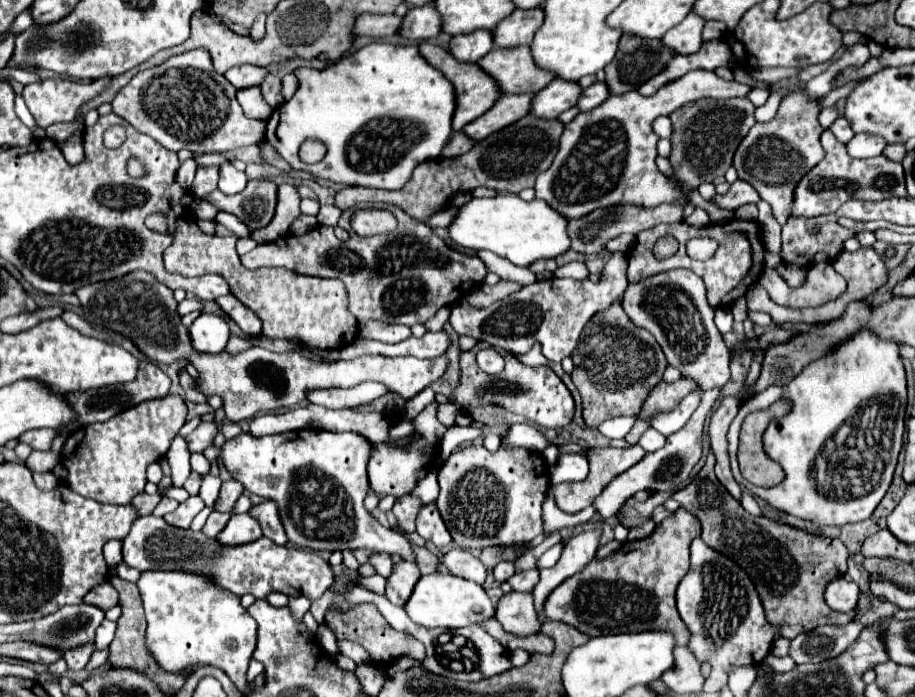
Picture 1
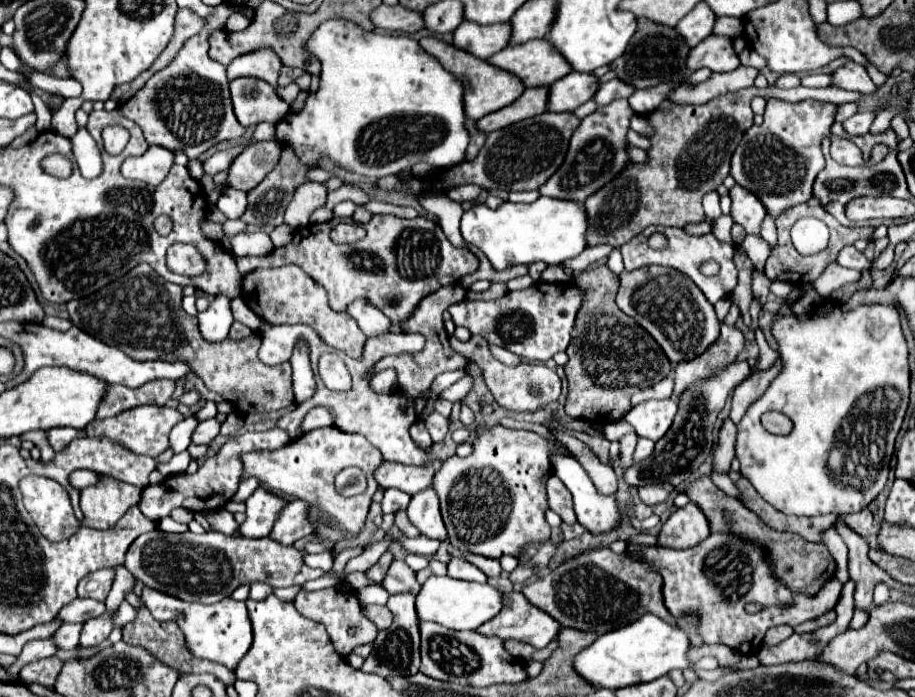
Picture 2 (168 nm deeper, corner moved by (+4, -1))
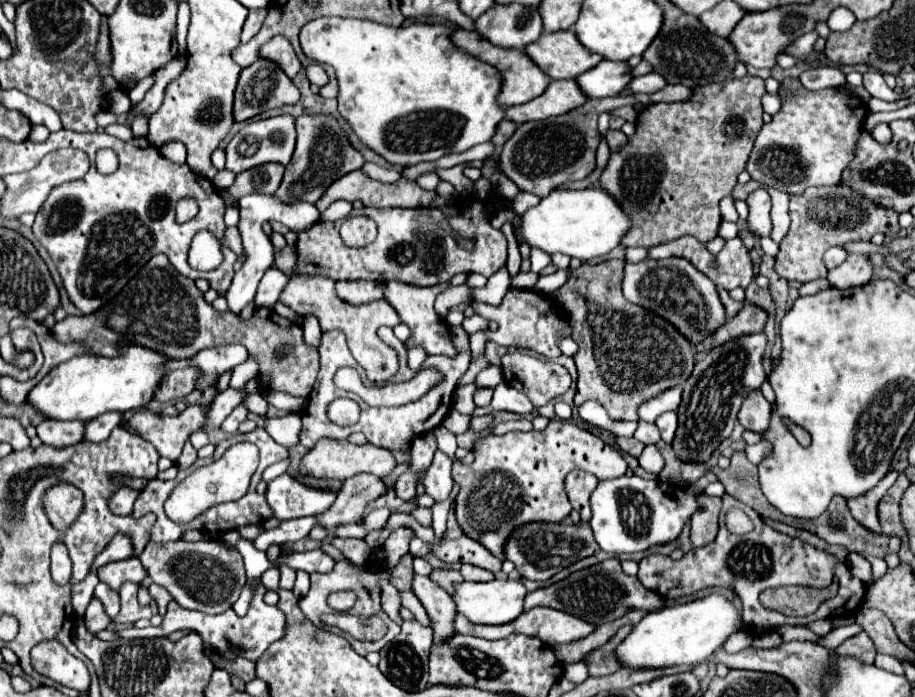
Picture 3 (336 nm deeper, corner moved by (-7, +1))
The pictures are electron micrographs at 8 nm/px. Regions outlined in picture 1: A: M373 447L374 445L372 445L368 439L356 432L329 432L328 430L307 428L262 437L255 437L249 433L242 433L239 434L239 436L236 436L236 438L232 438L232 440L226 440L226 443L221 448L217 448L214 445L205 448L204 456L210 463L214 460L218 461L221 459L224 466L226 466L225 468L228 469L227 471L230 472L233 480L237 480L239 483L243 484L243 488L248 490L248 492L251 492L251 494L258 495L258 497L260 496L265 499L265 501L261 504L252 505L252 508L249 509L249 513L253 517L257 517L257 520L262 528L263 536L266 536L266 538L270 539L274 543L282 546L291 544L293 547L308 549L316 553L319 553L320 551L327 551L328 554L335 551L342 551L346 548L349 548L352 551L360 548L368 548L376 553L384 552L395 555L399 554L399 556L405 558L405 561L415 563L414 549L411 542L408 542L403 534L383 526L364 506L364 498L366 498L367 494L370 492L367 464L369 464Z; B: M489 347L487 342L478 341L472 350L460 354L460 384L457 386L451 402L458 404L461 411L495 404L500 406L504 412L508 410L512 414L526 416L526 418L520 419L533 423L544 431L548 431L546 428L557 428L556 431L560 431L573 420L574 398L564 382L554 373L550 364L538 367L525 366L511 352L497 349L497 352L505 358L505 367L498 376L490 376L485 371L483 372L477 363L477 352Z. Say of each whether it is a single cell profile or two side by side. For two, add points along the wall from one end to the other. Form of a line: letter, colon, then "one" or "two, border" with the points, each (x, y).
A: two, border (265, 499), (271, 498), (277, 504), (281, 523), (287, 540), (290, 543)
B: one

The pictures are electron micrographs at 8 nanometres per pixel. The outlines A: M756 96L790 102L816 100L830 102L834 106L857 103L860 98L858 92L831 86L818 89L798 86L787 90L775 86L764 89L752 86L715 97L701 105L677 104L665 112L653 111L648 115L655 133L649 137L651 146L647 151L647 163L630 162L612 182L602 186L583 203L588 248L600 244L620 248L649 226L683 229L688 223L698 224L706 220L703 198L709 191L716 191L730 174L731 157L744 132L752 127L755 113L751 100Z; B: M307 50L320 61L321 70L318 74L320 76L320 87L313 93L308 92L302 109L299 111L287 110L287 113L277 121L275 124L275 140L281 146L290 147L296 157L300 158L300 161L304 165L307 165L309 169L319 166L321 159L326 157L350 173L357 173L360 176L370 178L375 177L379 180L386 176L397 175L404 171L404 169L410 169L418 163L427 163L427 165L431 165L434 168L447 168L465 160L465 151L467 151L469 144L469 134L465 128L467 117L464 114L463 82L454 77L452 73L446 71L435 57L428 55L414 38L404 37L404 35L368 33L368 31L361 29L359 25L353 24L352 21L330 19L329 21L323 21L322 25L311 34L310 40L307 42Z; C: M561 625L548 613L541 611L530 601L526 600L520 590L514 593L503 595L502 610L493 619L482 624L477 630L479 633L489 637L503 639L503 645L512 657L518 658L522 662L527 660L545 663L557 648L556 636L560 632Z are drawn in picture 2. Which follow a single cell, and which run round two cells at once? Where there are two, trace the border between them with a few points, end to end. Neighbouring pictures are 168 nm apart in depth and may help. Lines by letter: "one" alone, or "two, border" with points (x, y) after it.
A: one
B: one
C: two, border (554, 640), (542, 648), (536, 648), (526, 642), (514, 639), (507, 639), (503, 642)

